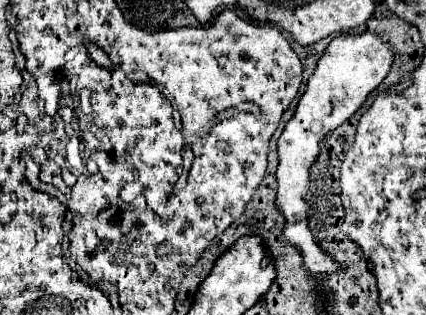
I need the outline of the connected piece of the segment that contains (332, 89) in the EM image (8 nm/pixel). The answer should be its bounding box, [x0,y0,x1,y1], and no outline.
[278,31,394,275]

